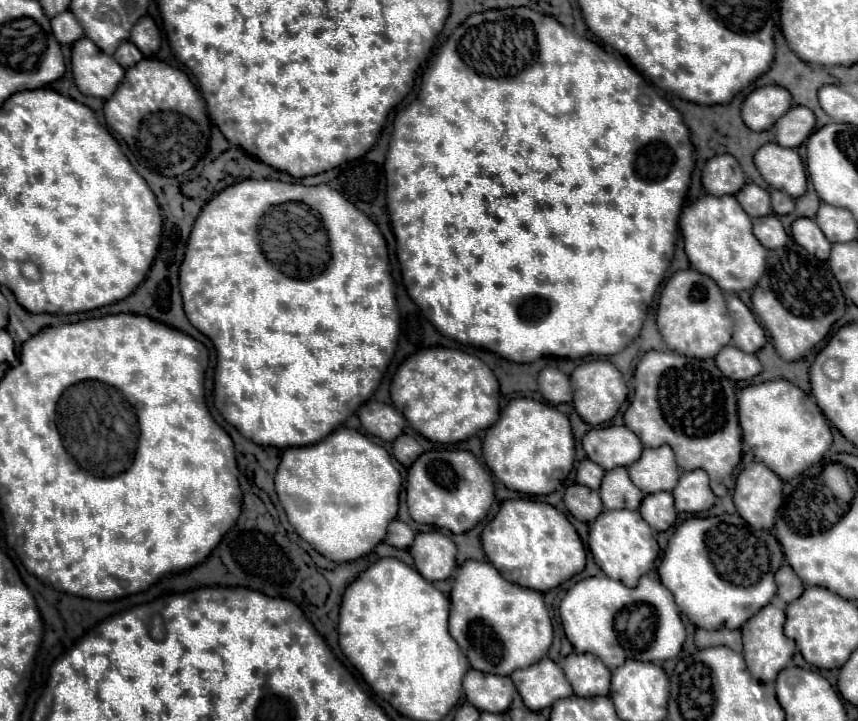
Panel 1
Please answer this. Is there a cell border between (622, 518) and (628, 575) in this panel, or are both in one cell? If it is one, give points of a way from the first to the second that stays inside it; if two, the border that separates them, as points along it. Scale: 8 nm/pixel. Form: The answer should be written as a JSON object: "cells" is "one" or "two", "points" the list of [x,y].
{"cells":"one","points":[[618,532],[632,557]]}

